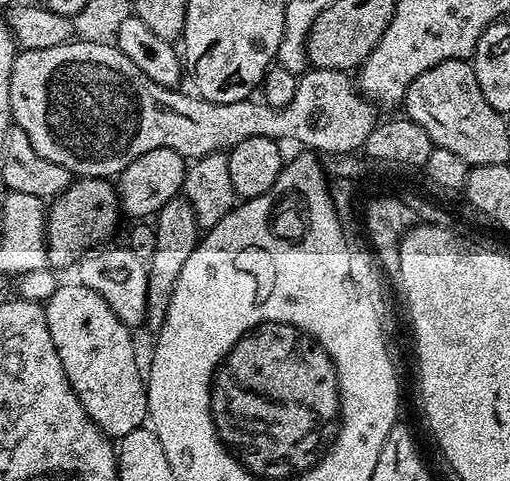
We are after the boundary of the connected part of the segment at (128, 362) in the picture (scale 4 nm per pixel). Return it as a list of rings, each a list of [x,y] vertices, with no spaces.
[[[69,281],[69,286],[57,285],[54,296],[43,303],[46,312],[46,324],[50,324],[50,340],[58,348],[58,360],[62,360],[62,372],[74,388],[82,408],[94,420],[98,429],[103,430],[109,439],[119,440],[132,430],[139,430],[145,425],[148,416],[148,392],[142,366],[136,363],[136,346],[132,343],[133,331],[114,314],[110,304],[90,288],[79,282]]]

